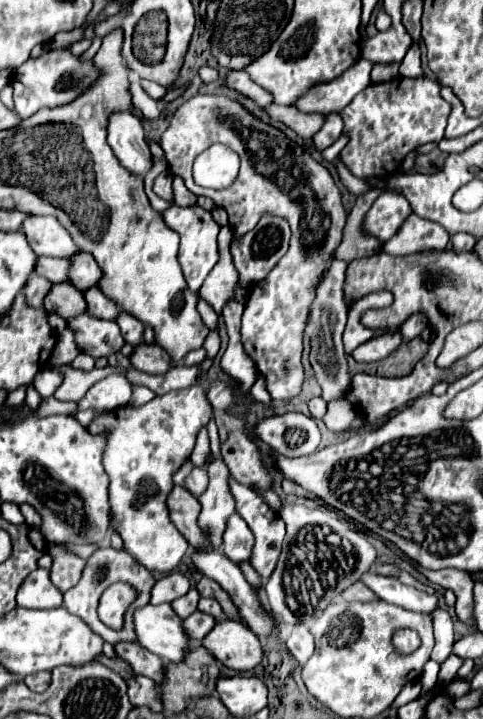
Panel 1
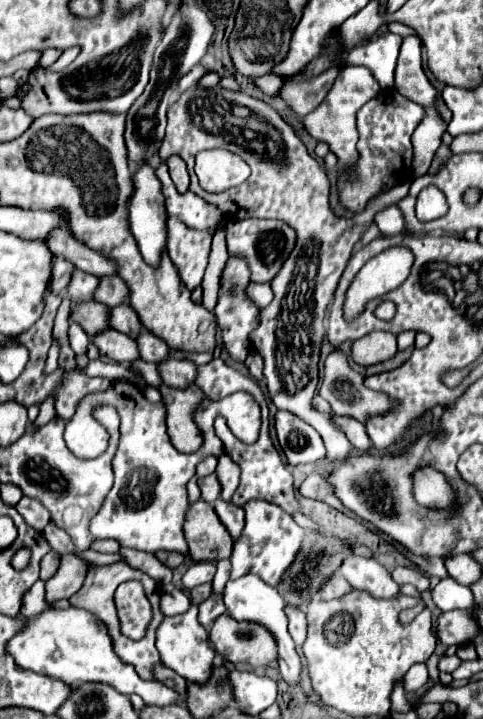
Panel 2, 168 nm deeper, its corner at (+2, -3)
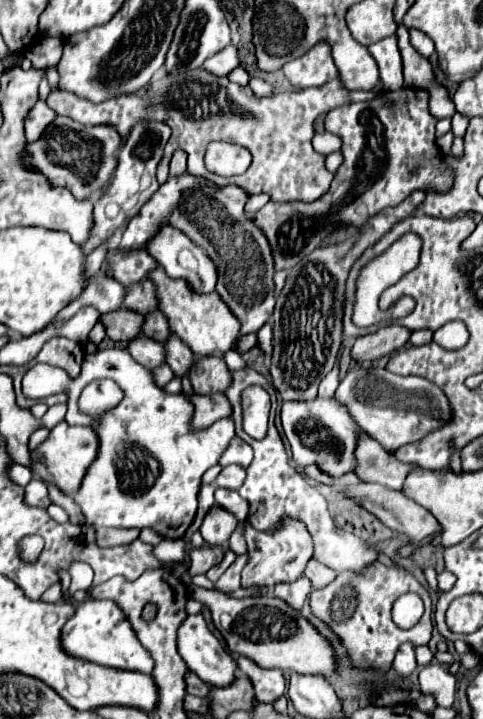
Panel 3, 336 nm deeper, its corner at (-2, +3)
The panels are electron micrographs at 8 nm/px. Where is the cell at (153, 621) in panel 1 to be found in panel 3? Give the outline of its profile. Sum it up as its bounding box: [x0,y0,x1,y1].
[177,614,239,686]

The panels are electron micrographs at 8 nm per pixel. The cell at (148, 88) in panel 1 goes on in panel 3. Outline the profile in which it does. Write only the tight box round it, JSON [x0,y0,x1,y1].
[203,46,239,76]

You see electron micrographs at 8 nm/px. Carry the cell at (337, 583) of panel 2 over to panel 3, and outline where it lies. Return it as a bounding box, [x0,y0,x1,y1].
[305,560,337,588]

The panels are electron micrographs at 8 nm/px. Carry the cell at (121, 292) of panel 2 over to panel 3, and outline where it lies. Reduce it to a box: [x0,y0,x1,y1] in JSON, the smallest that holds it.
[123,280,157,314]

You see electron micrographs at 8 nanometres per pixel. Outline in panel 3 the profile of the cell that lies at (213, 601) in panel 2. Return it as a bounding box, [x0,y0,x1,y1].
[215,556,245,594]

